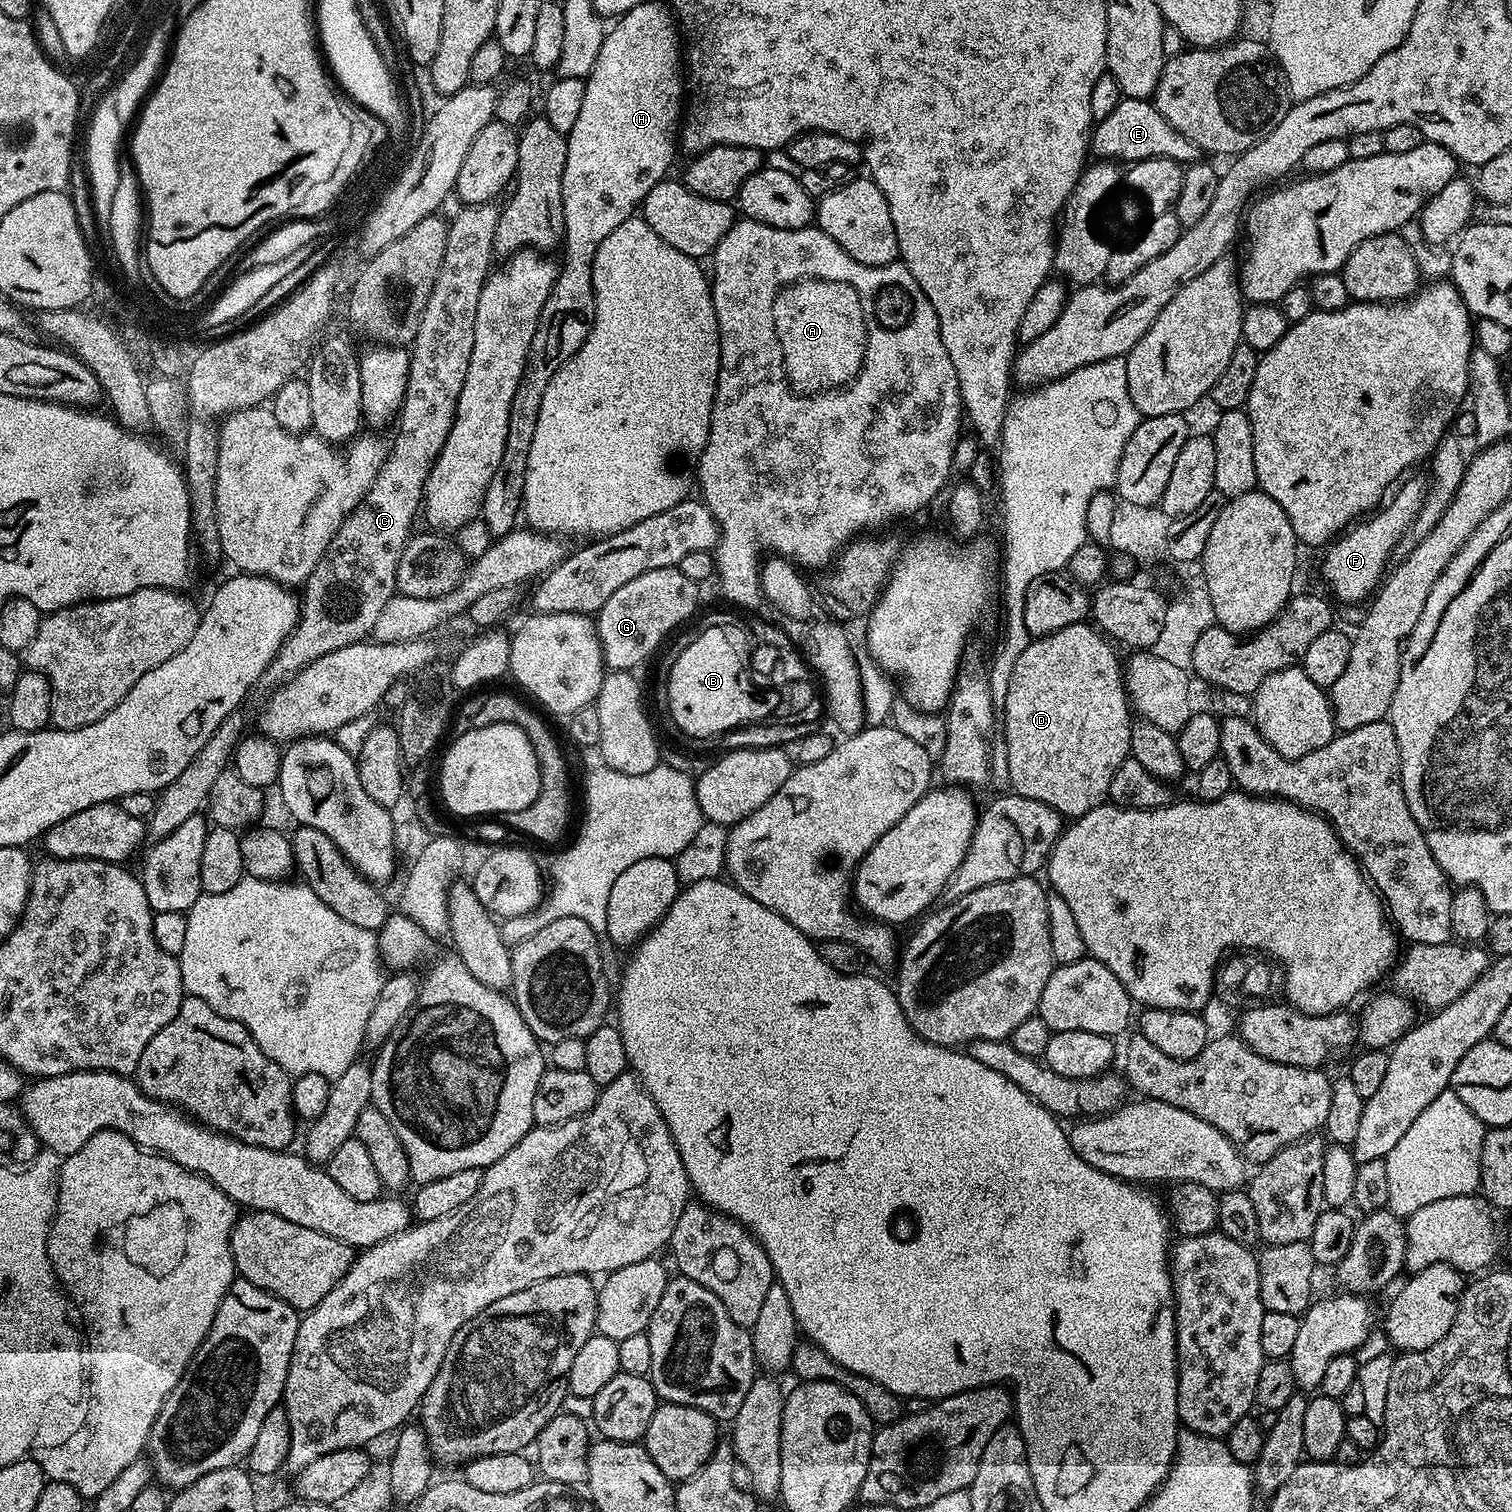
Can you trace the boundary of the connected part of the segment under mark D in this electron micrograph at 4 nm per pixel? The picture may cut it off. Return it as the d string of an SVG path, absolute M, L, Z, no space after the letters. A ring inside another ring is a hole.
M1091 623L1067 625L1048 636L1031 640L1006 678L1008 689L1004 692L1002 724L1004 720L1011 791L1050 805L1064 818L1085 816L1105 803L1114 770L1129 759L1132 750L1134 716L1124 690L1122 660L1116 657L1111 646L1109 637Z

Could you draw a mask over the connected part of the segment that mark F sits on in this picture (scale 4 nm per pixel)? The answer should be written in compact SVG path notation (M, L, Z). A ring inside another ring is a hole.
M1405 479L1395 489L1396 497L1392 501L1390 501L1391 499L1387 501L1388 508L1381 507L1379 510L1373 511L1367 518L1353 523L1347 531L1337 536L1323 549L1323 552L1325 551L1324 561L1320 564L1320 572L1338 599L1352 604L1355 600L1364 598L1366 600L1377 589L1388 554L1404 530L1406 532L1411 527L1416 512L1424 501L1425 481L1411 479Z

